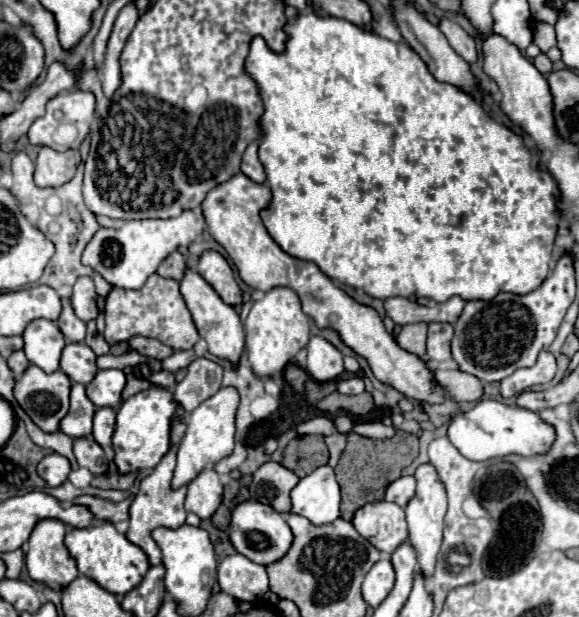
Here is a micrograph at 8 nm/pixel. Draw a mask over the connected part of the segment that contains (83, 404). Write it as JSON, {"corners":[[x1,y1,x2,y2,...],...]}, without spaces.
{"corners":[[73,382,71,384,71,396,69,396,69,412,61,420,59,430,65,432,71,438,77,436,89,436,91,434,91,420,93,420,95,406,93,402,85,396,85,386]]}

